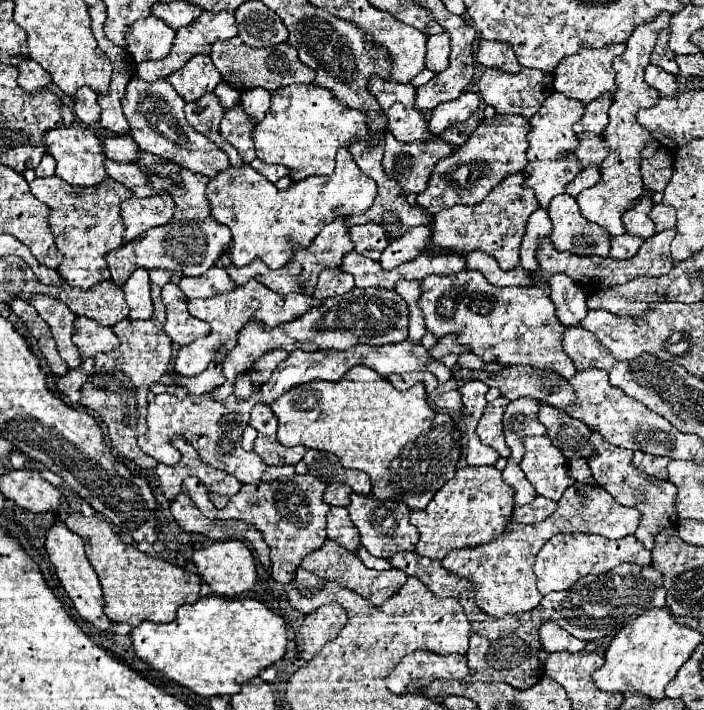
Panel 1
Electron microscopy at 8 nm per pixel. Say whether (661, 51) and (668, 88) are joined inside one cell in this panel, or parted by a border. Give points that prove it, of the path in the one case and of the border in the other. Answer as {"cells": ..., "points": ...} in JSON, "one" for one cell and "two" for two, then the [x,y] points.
{"cells":"two","points":[[651,63],[655,64],[656,66],[659,66],[659,69],[664,69],[666,70],[666,72],[676,75]]}

